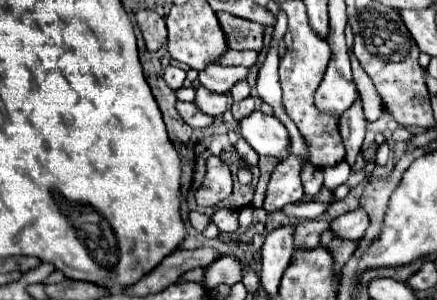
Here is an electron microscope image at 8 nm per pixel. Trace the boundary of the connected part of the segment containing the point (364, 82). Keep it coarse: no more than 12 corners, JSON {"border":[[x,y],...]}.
{"border":[[352,51],[353,79],[362,98],[367,122],[382,114],[383,101]]}

